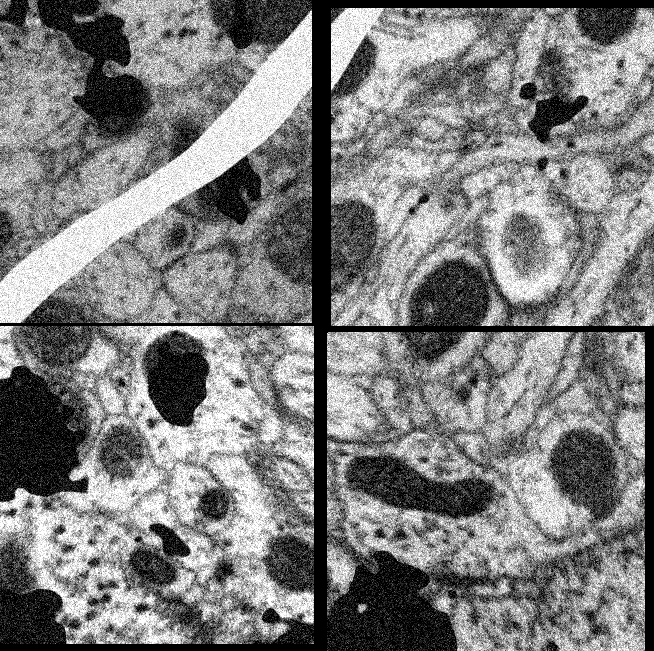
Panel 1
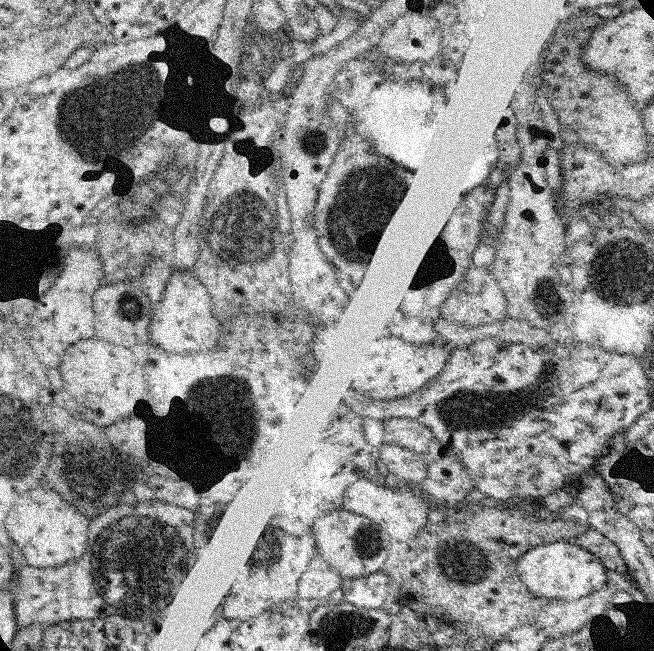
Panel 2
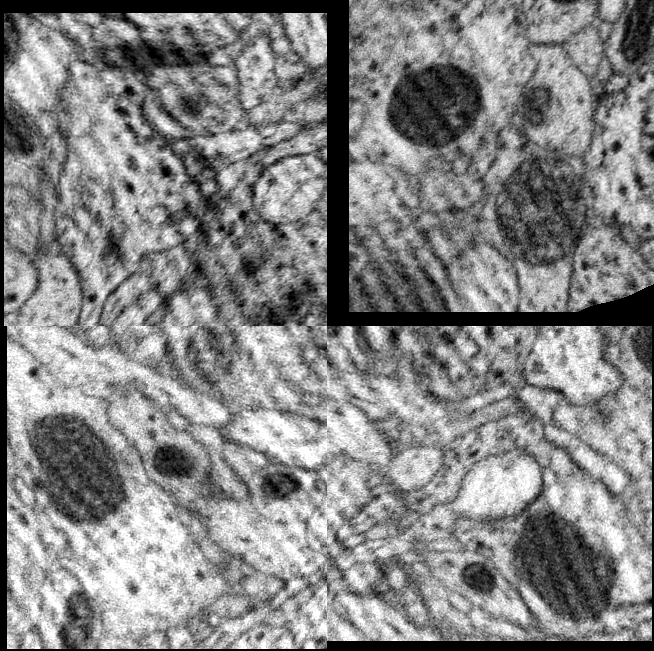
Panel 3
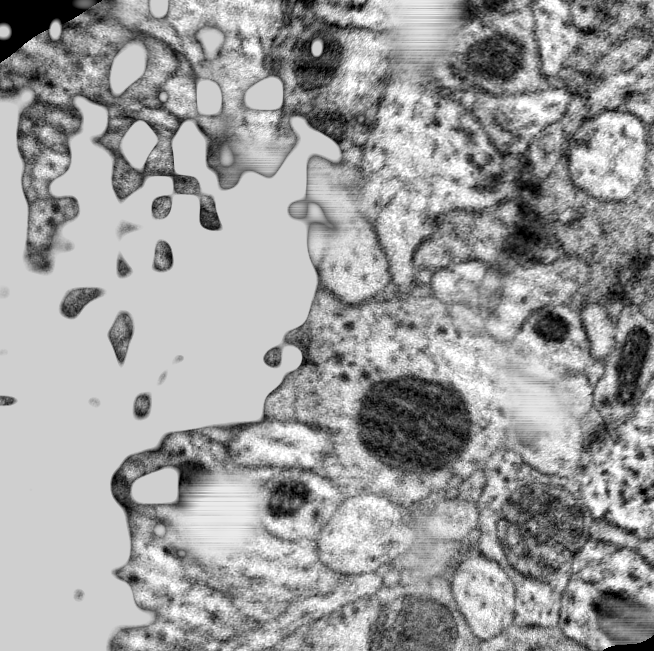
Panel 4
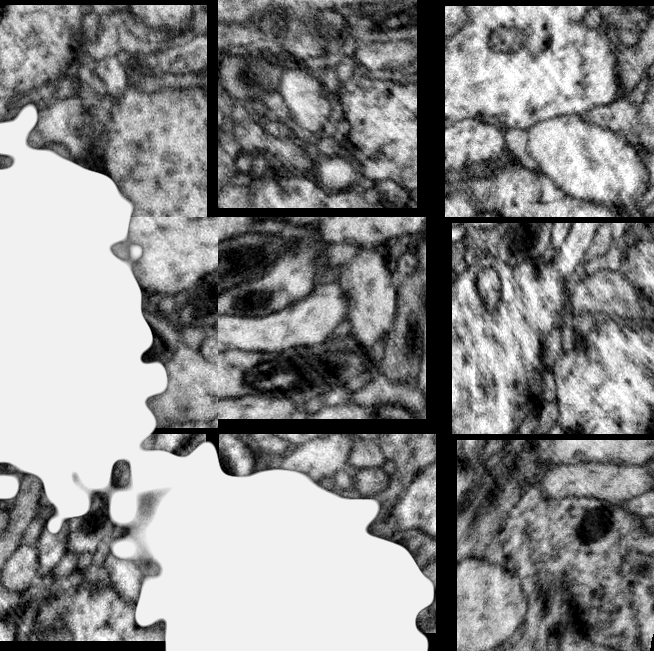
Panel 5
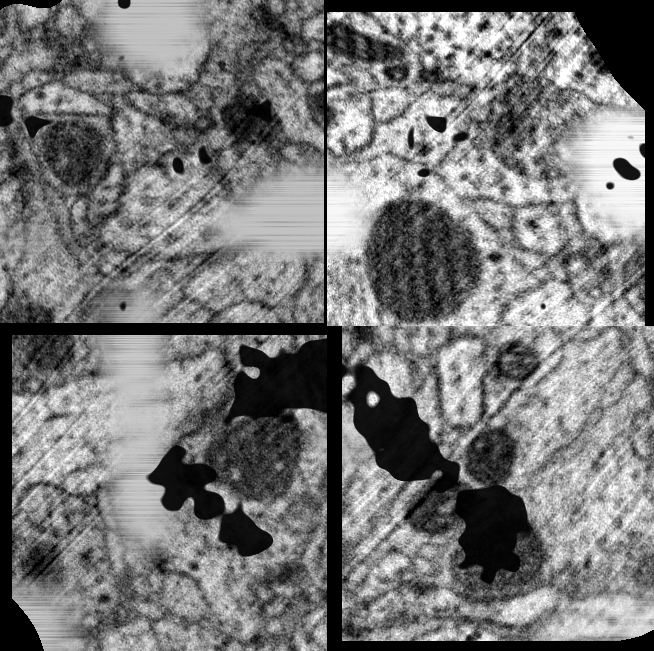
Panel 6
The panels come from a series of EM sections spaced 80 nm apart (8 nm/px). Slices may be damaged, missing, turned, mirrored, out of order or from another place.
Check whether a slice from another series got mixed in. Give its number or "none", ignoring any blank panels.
5

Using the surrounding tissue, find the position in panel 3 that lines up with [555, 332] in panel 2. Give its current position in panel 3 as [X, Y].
[41, 133]

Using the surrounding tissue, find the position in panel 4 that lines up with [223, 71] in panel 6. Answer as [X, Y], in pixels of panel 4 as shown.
[583, 216]

